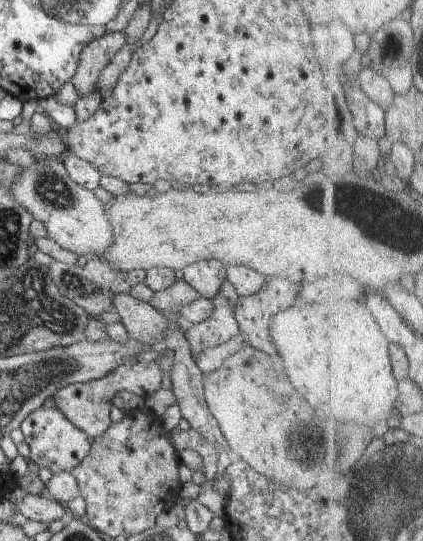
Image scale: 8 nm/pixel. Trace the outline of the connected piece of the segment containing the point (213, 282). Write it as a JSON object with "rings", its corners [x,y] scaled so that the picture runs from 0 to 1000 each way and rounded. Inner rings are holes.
{"rings":[[[511,479],[470,482],[435,495],[435,519],[478,549],[501,553],[534,516],[534,494]]]}

